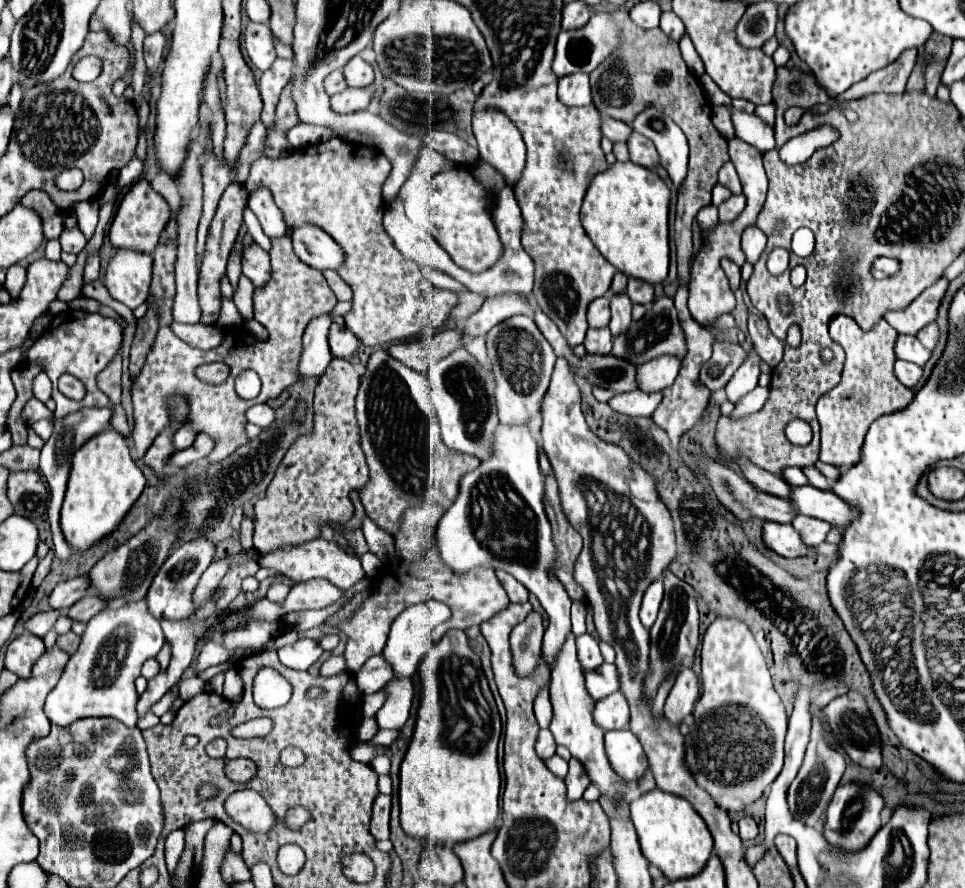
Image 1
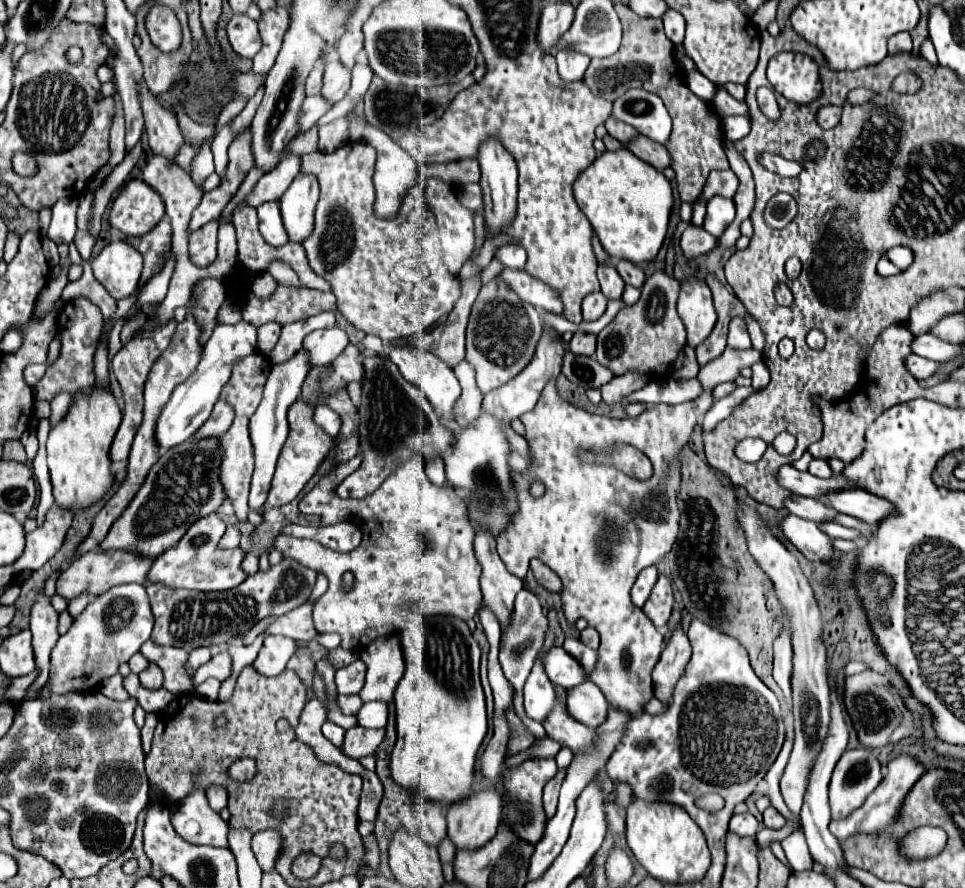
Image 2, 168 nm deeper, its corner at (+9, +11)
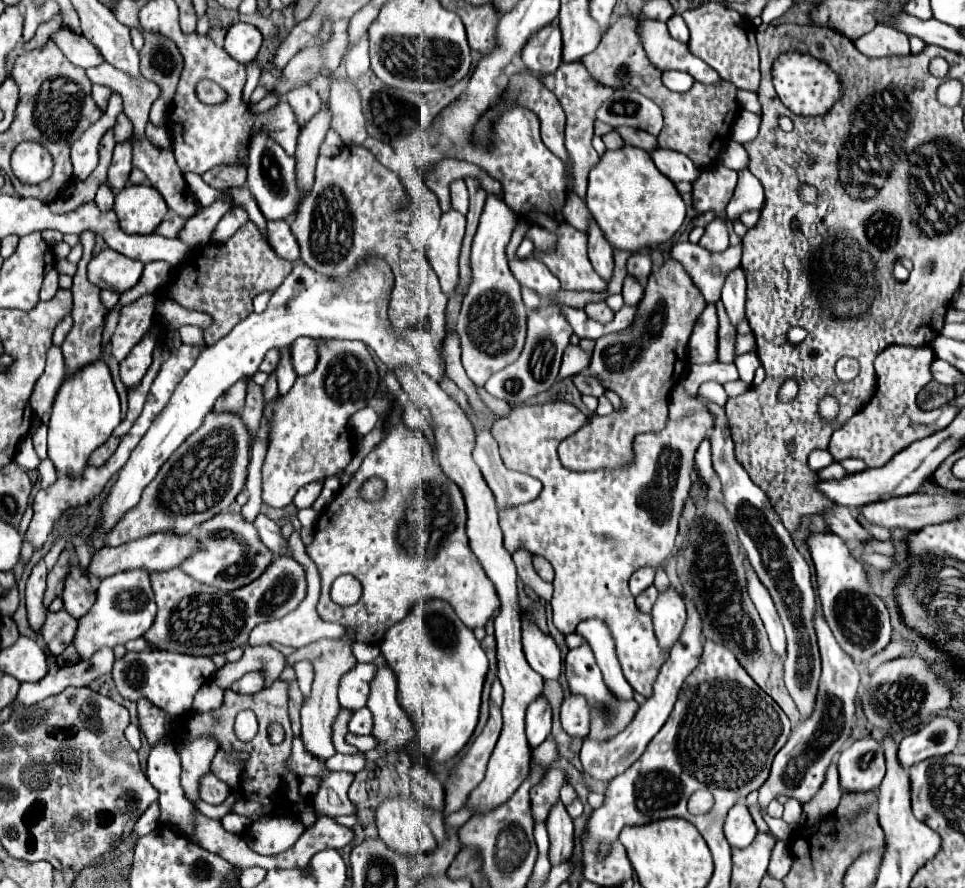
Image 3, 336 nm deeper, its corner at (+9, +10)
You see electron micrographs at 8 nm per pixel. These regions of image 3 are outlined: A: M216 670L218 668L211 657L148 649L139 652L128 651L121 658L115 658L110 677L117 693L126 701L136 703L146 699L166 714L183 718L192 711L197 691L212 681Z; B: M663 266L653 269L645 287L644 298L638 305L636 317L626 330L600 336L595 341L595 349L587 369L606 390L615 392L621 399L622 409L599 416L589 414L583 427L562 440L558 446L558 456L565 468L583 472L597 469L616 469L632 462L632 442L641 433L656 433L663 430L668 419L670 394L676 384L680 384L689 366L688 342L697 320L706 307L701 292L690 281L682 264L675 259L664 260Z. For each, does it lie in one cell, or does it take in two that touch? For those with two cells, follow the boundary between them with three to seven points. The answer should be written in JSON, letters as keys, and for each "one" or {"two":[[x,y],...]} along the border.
{"A":"one","B":"one"}

